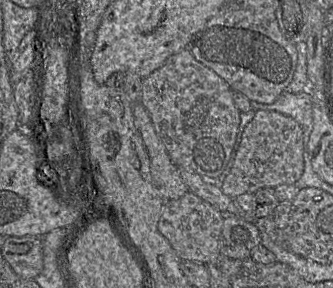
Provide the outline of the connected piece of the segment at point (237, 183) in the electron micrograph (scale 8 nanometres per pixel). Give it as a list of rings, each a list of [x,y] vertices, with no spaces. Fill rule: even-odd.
[[[256,111],[242,132],[233,165],[219,182],[220,187],[226,195],[235,198],[265,187],[295,184],[304,171],[303,148],[303,131],[293,118],[277,111]]]

